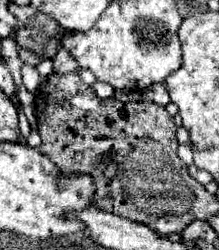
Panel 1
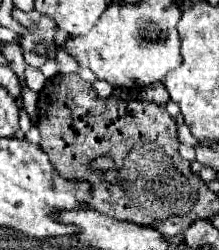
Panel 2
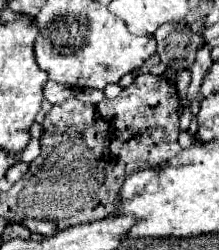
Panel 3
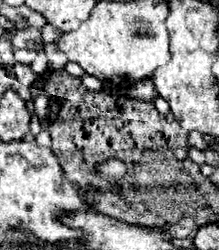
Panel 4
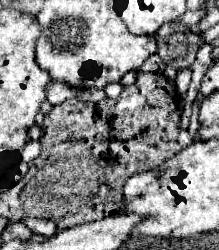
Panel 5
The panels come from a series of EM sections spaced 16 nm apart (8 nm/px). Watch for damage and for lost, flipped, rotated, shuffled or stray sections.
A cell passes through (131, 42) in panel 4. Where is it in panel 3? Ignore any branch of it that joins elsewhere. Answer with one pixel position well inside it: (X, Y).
(107, 51)

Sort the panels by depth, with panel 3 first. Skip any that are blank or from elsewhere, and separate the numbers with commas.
3, 5, 1, 2, 4

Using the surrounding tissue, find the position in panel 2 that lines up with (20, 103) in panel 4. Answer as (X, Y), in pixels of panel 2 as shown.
(9, 99)

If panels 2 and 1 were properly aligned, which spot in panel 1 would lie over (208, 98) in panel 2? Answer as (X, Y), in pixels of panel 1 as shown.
(205, 99)

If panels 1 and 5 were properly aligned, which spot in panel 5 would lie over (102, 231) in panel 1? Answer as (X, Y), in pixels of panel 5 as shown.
(116, 235)

